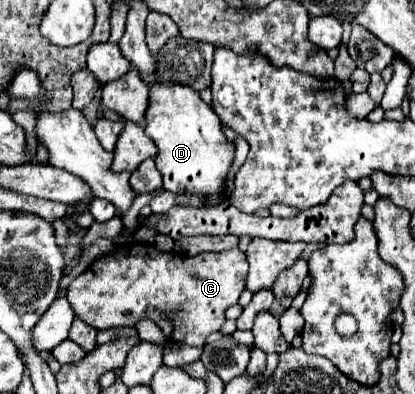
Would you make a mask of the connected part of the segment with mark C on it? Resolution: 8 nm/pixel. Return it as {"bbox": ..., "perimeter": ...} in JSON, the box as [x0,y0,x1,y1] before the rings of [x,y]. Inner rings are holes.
{"bbox":[66,242,246,347],"perimeter":[[[132,242],[130,245],[116,247],[108,255],[92,261],[88,269],[70,283],[66,297],[76,315],[94,329],[136,325],[140,319],[148,317],[160,325],[168,341],[202,347],[206,337],[218,331],[226,321],[224,311],[230,305],[238,303],[238,297],[244,291],[246,273],[246,255],[237,248],[222,253],[200,253],[196,257],[182,257],[178,253],[162,253],[154,245]]]}

